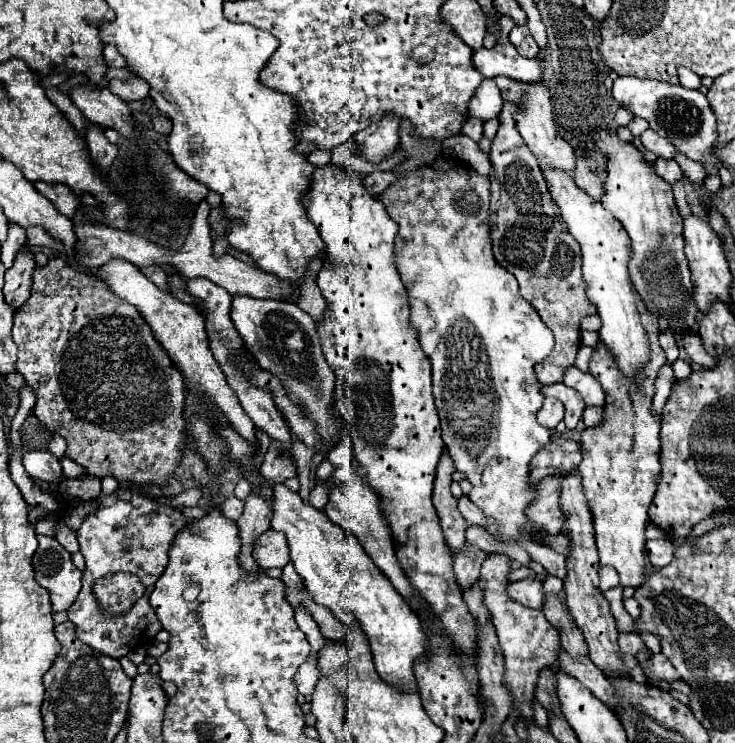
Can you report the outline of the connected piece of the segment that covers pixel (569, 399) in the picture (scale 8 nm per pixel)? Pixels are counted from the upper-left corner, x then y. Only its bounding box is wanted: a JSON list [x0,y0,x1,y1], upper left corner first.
[541,384,583,430]

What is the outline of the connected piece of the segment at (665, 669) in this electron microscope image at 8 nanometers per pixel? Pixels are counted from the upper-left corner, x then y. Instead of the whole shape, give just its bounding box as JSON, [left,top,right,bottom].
[649,652,683,682]

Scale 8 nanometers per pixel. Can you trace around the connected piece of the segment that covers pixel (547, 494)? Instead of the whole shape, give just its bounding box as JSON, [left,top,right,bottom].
[527,476,563,536]

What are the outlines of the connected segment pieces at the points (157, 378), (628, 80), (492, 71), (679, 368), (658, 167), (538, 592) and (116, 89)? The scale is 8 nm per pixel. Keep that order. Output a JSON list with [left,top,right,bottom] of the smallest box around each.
[[13,256,185,486],[613,76,719,164],[473,16,543,82],[671,358,691,380],[653,160,683,184],[507,578,543,608],[108,78,149,102]]

